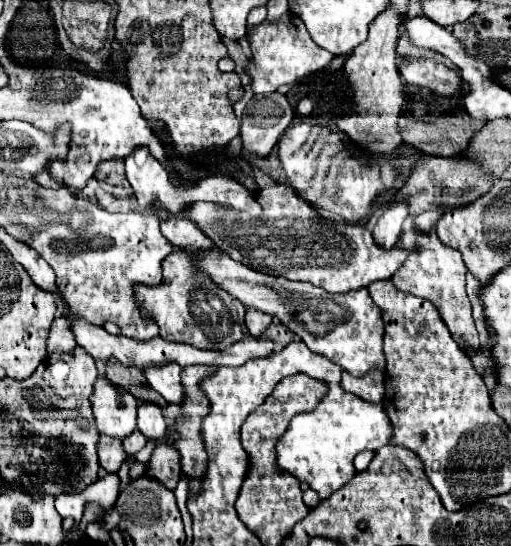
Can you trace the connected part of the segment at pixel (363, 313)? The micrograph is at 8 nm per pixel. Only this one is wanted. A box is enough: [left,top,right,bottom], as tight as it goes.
[196,249,386,375]

